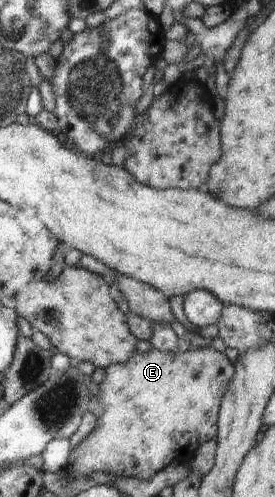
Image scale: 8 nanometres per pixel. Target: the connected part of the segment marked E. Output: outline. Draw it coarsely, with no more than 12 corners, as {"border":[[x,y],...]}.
{"border":[[134,350],[69,455],[151,480],[216,439],[233,362]]}

